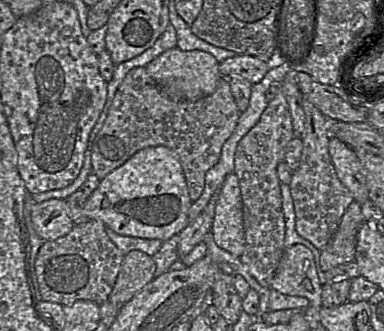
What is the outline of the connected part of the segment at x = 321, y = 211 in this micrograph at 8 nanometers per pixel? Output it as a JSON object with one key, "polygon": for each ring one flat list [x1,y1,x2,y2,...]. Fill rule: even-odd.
{"polygon":[[303,96,302,108,305,114,305,126,300,135,303,148,299,164,292,171,289,189,294,204,297,233,319,250,323,250,332,239,347,207,354,198,339,180,328,151,330,122,337,120,327,119]]}

